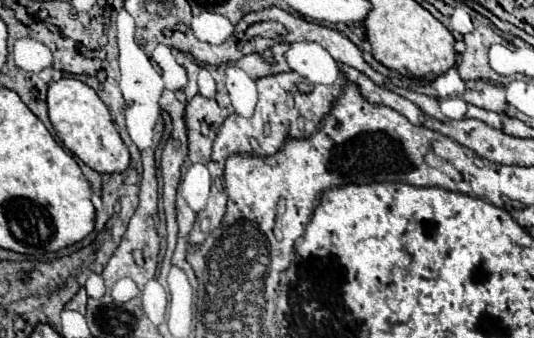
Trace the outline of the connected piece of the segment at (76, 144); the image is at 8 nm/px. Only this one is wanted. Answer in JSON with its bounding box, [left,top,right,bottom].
[46,77,130,175]

